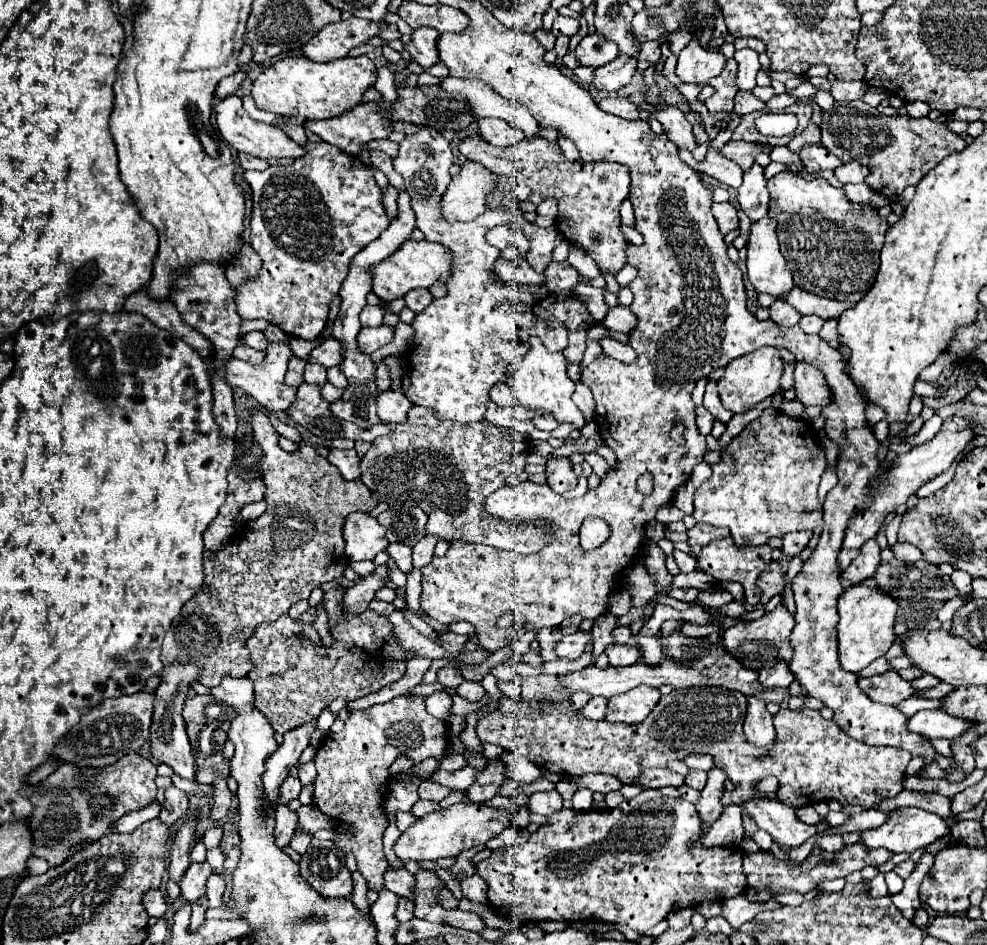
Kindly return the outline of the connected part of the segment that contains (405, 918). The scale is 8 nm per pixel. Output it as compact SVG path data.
M402 898L398 904L398 910L396 910L396 918L398 918L398 922L410 922L414 918L414 904L410 900Z

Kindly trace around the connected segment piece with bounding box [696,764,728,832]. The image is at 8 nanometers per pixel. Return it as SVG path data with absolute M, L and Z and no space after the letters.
M716 764L712 770L708 770L708 782L706 782L704 790L700 792L700 800L696 802L696 810L704 822L706 832L724 810L720 798L724 794L724 782L726 780L728 780L726 770L722 770L722 766Z

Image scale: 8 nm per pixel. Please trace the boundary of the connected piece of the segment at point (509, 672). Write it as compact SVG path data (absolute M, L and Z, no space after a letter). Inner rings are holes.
M508 662L498 664L498 666L492 668L490 672L492 672L498 680L520 680L520 674L518 674L516 668L514 668L512 664L508 664Z

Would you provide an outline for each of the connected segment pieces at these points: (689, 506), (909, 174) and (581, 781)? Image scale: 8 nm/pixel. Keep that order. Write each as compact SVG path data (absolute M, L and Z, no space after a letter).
M686 482L686 484L678 486L672 504L674 504L678 510L682 510L684 514L692 514L692 510L694 510L694 490L696 490L696 488L694 488L692 482Z
M862 100L836 102L832 110L824 112L820 130L822 146L842 162L858 160L868 166L870 176L866 184L886 198L898 198L906 186L918 184L942 158L966 148L966 140L946 124L932 122L930 118L912 118L908 114L884 116Z
M586 774L586 776L578 776L578 778L568 778L576 788L590 788L590 790L598 790L602 794L610 792L610 790L620 790L622 782L616 777L608 774Z

